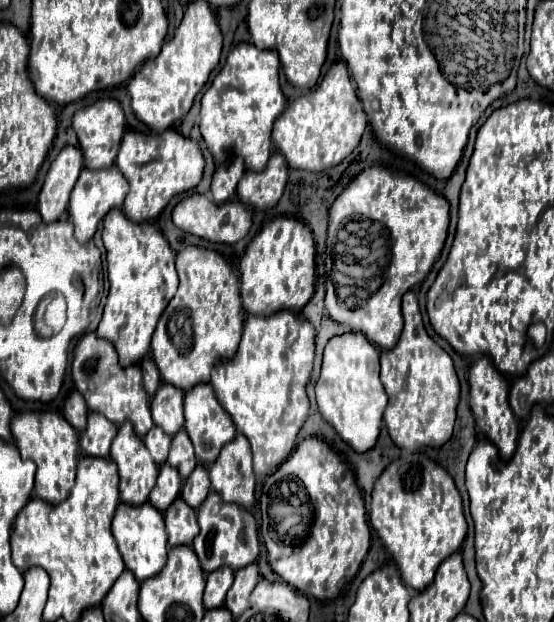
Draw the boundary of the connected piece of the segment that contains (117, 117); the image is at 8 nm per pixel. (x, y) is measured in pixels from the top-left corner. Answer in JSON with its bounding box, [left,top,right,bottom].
[73,99,125,169]

